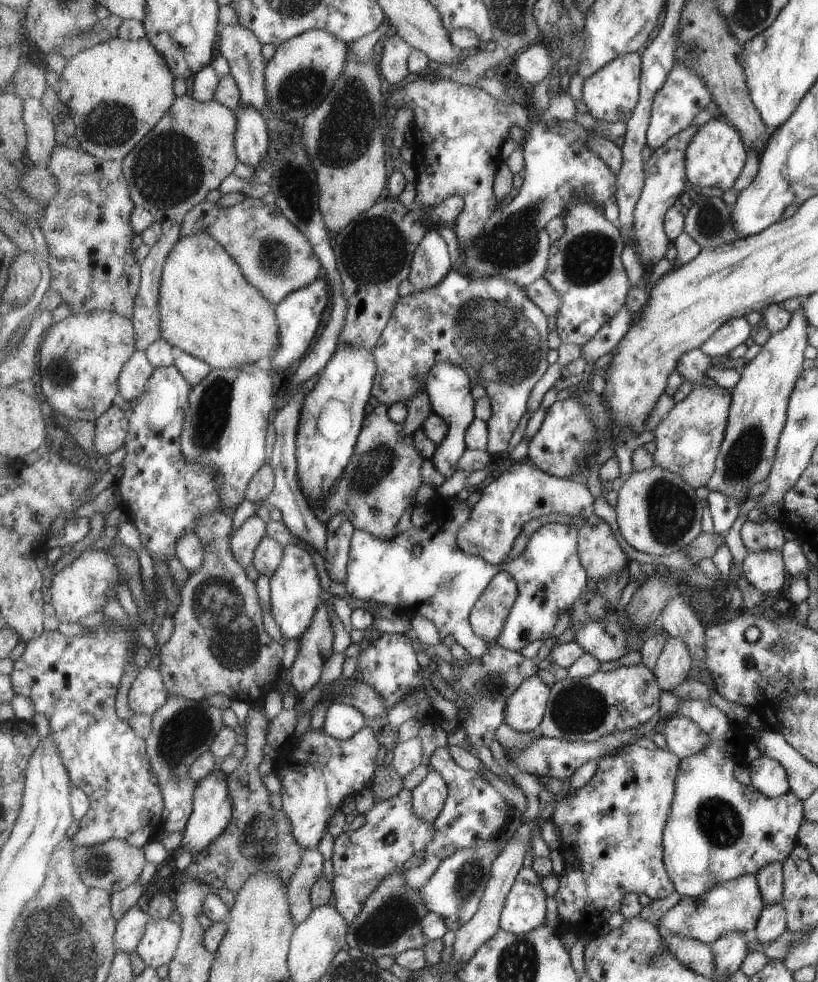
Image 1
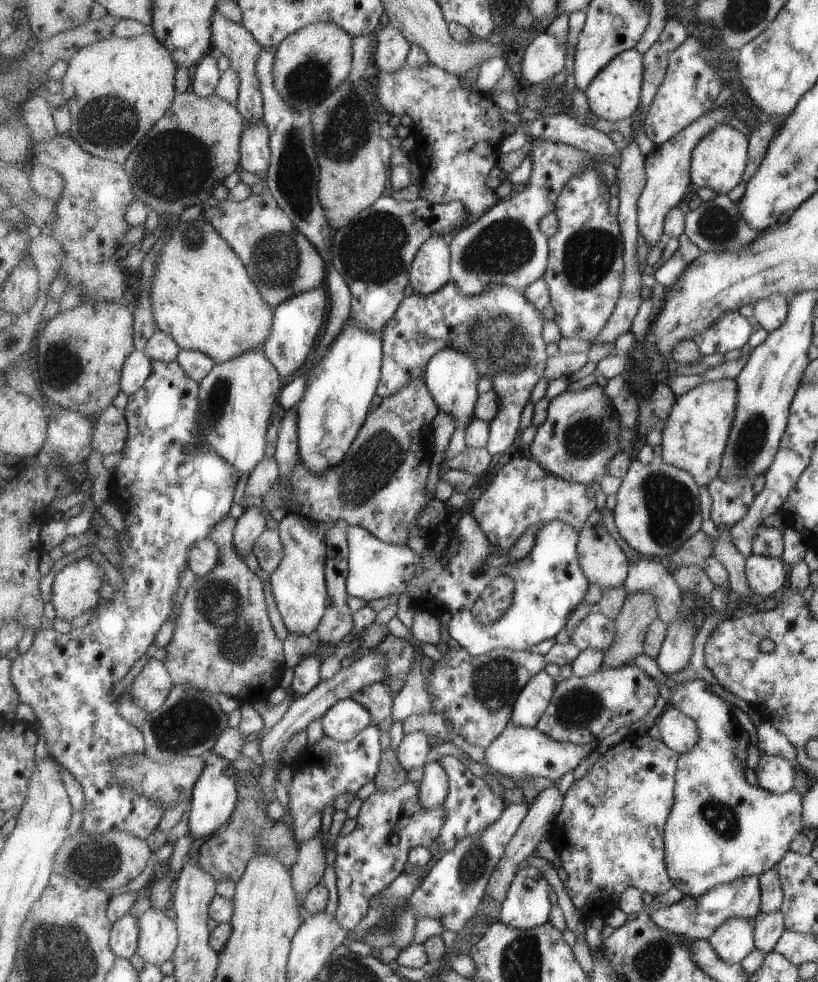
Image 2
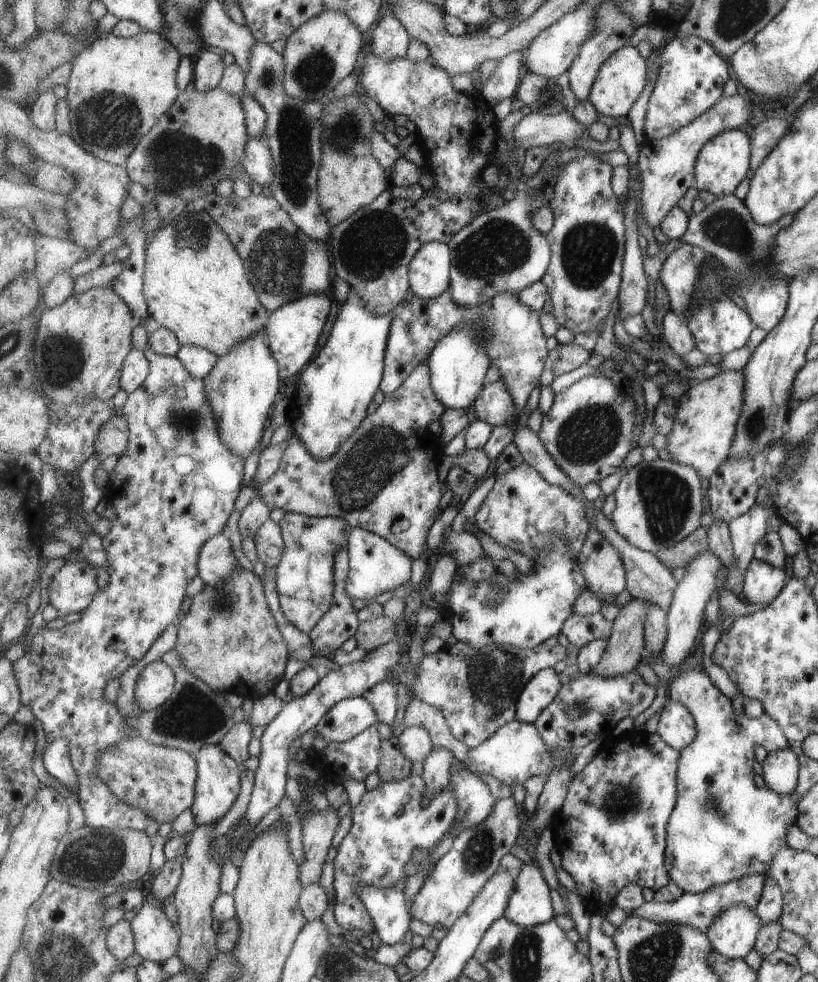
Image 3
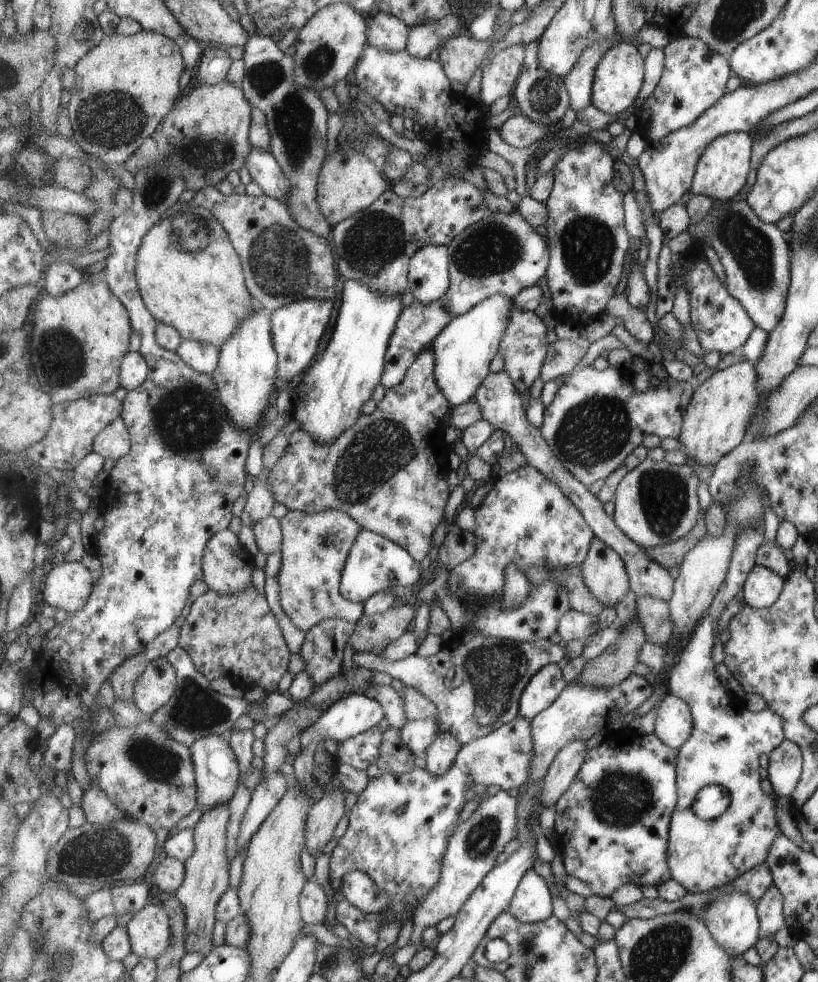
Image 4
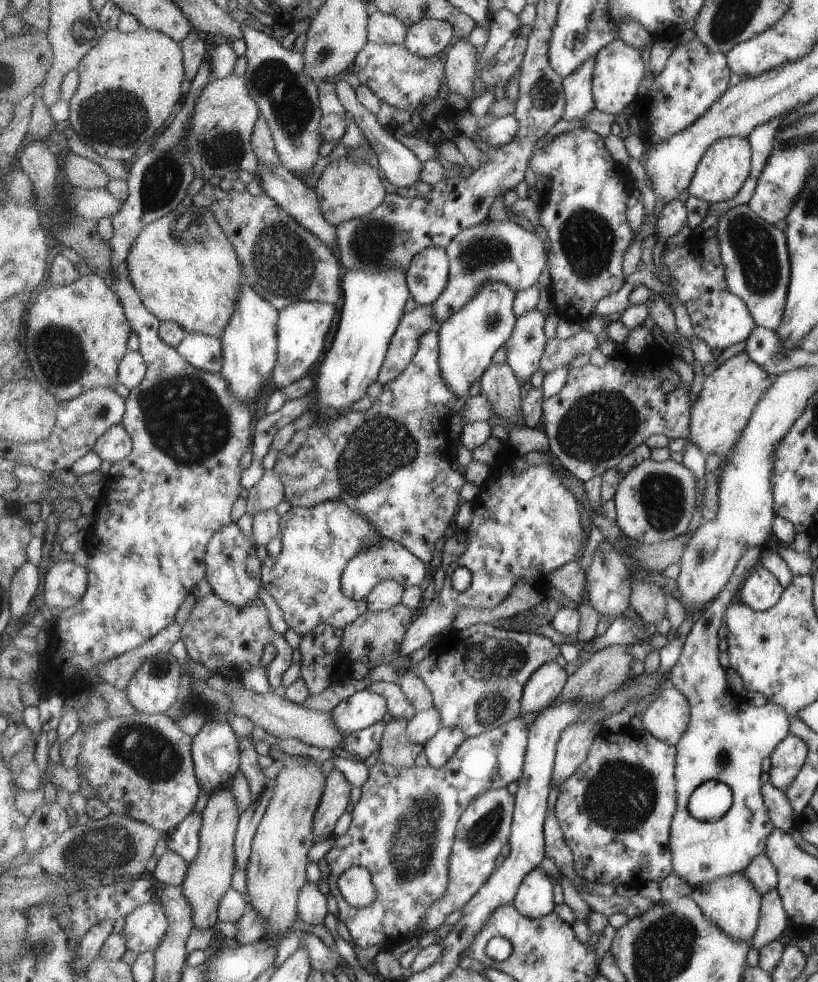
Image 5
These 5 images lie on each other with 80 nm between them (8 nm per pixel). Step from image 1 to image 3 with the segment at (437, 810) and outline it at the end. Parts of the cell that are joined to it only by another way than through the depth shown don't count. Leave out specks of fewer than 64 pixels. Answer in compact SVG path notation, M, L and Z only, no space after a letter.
M439 748L429 754L424 761L424 774L427 791L431 795L443 793L452 784L452 761L454 753L448 749Z

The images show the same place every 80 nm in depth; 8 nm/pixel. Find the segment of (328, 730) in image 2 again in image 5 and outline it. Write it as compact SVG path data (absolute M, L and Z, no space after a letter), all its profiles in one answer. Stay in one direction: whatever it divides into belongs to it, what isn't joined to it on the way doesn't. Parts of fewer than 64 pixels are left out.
M366 688L343 699L331 712L339 730L348 737L381 722L389 710L384 696Z

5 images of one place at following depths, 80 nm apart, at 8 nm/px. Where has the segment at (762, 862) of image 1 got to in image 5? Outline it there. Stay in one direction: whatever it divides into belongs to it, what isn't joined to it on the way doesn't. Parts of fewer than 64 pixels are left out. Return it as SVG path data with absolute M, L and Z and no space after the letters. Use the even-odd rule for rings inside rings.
M757 545L746 550L726 587L692 626L680 659L670 672L673 686L687 695L692 706L689 728L676 746L678 809L672 822L671 846L674 872L693 888L745 871L755 858L766 852L776 829L762 793L761 762L765 756L771 758L778 742L789 734L790 716L775 703L767 702L762 707L748 704L731 690L726 668L719 662L719 628L723 616L741 590L741 584L760 564L764 549L765 546ZM709 781L728 784L734 792L734 803L719 820L697 820L689 810L689 801L693 791Z

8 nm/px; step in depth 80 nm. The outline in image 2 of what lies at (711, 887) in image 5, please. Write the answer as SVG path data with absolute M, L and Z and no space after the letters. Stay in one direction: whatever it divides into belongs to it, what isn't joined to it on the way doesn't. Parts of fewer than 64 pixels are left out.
M731 918L715 930L709 942L721 960L737 964L755 950L755 923L753 918Z

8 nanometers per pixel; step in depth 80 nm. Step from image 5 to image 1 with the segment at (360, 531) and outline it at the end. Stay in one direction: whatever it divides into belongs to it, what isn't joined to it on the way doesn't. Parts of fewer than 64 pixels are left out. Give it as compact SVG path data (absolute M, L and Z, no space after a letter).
M289 544L284 550L282 564L270 578L271 610L282 635L286 639L299 639L311 628L319 612L319 606L324 603L321 598L321 578L311 554L305 550L304 545Z

